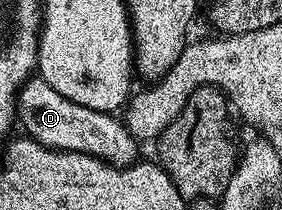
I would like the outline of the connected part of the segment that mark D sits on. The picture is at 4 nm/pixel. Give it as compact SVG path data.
M30 77L17 92L17 119L20 126L21 123L25 126L24 134L28 138L56 151L87 153L119 168L138 162L138 140L133 138L116 114L87 109L87 105L79 105L51 89L51 85L40 77Z

